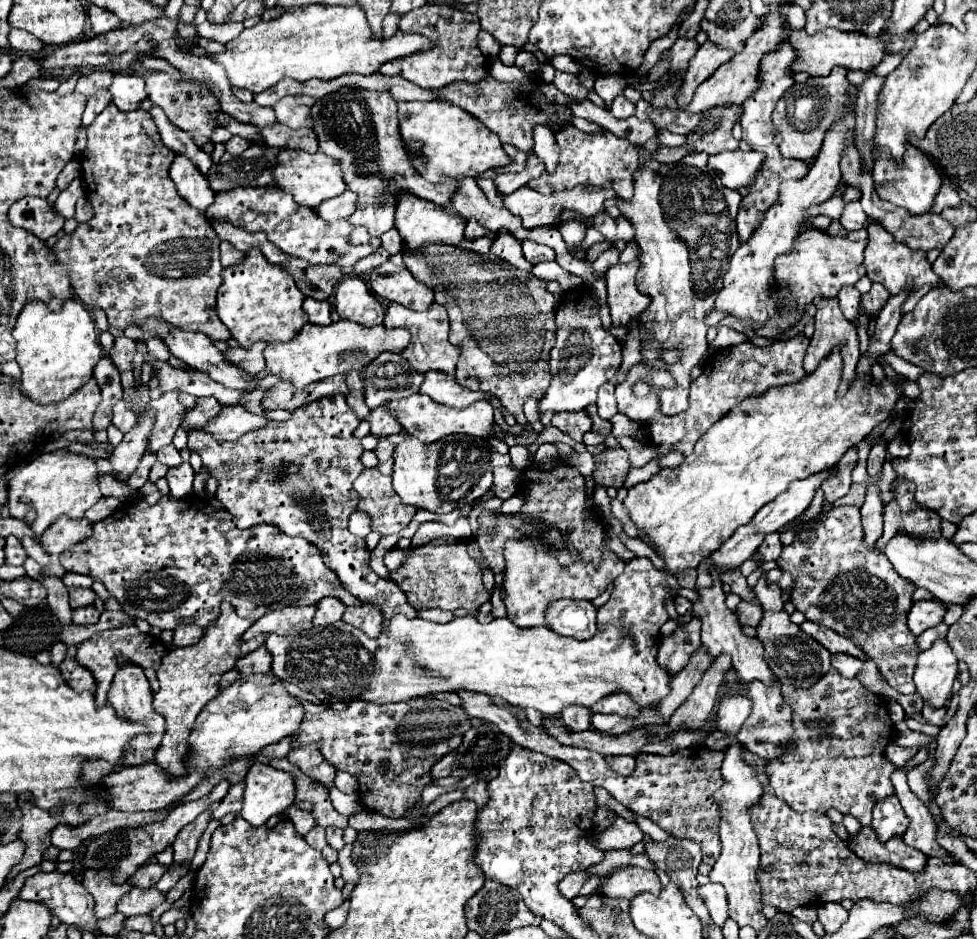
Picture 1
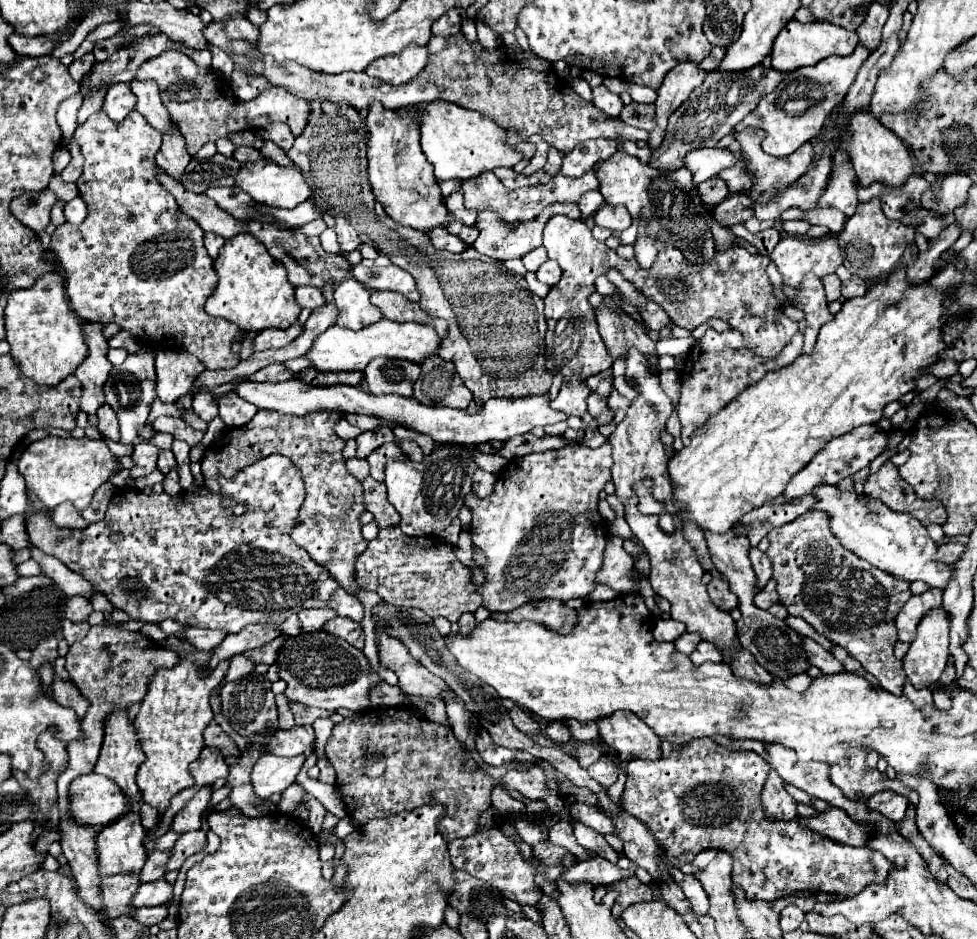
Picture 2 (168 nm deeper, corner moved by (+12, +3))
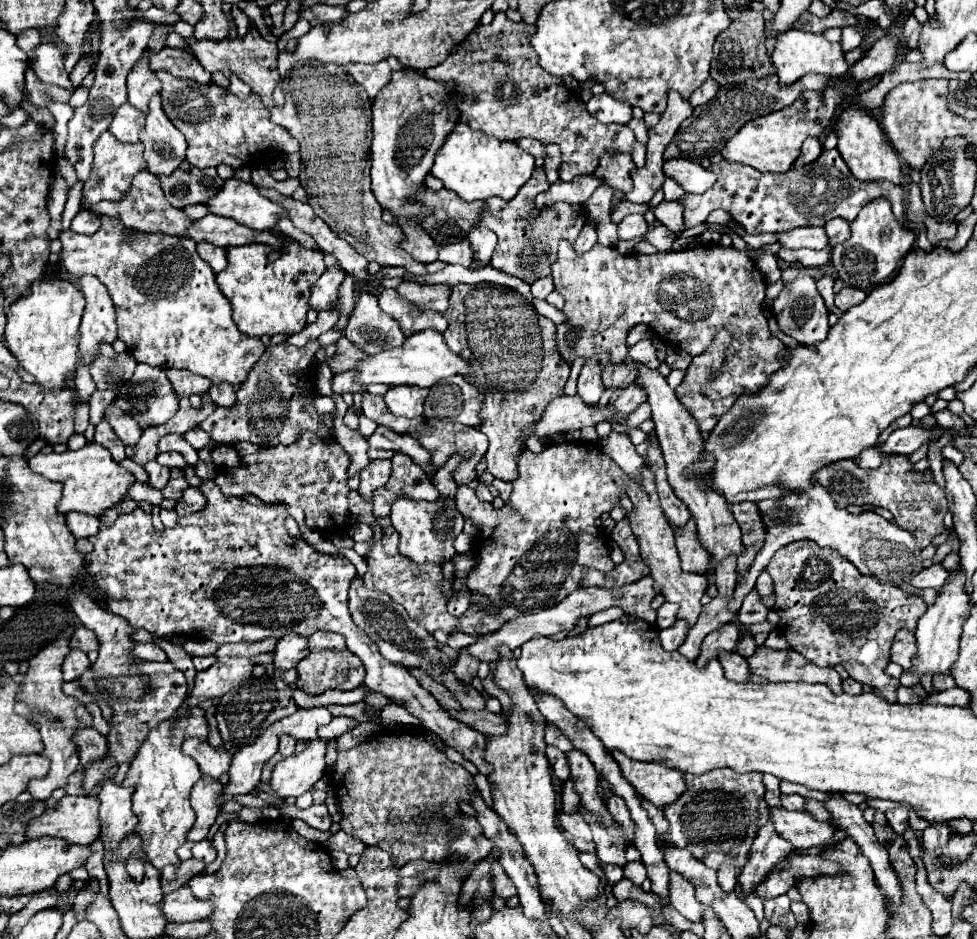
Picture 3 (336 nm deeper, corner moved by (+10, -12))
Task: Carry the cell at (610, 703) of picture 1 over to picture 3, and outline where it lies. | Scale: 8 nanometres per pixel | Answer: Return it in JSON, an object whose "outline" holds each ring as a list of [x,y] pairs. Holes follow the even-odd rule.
{"outline":[[[621,752],[611,754],[619,764],[625,780],[633,784],[635,790],[657,808],[673,804],[683,792],[687,792],[683,772],[667,768],[663,762],[635,762]]]}

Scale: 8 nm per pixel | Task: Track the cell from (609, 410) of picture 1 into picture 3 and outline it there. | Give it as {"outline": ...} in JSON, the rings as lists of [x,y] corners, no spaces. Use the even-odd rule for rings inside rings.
{"outline":[[[629,360],[619,362],[617,366],[611,364],[611,366],[607,366],[607,368],[603,370],[603,382],[605,382],[607,388],[613,386],[613,388],[621,390],[621,388],[629,386],[635,378],[637,378],[637,368],[631,366]]]}

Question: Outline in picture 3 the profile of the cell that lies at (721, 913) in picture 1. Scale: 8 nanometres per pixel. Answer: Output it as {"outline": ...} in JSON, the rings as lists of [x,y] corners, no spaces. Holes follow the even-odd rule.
{"outline":[[[673,870],[669,872],[669,900],[671,900],[671,906],[691,922],[701,920],[703,906],[695,898],[695,886],[687,876]]]}

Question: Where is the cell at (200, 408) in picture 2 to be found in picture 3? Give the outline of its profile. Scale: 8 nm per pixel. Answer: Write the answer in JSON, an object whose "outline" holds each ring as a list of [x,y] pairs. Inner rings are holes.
{"outline":[[[309,340],[303,348],[291,346],[287,342],[277,346],[267,346],[265,354],[251,368],[247,380],[237,390],[237,404],[233,408],[215,408],[199,428],[203,428],[217,444],[235,444],[235,442],[253,442],[261,448],[271,448],[277,444],[297,442],[299,436],[307,430],[317,432],[321,440],[335,438],[333,418],[319,416],[313,400],[315,392],[315,360],[321,348],[319,340]]]}

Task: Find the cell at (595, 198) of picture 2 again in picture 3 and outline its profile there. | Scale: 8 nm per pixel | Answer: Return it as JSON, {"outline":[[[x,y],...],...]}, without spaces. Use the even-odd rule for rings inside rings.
{"outline":[[[585,224],[583,232],[581,232],[581,234],[579,234],[579,238],[575,240],[573,248],[575,248],[575,252],[577,252],[577,254],[583,254],[583,252],[591,250],[595,244],[597,244],[597,234],[595,234],[595,228],[591,228],[589,224]]]}

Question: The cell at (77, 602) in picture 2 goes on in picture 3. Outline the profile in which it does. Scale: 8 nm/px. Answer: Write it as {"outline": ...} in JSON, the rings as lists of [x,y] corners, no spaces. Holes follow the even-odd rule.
{"outline":[[[79,626],[71,638],[71,648],[79,648],[83,652],[91,652],[99,648],[99,640],[95,636],[95,632],[91,632],[85,626]]]}

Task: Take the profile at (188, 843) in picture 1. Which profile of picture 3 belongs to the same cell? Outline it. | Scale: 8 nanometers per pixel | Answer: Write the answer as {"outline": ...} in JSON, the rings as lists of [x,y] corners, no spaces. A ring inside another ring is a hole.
{"outline":[[[199,778],[197,784],[191,790],[191,806],[197,814],[195,826],[191,828],[191,832],[187,834],[189,840],[193,842],[201,842],[207,834],[209,828],[213,826],[217,814],[219,814],[219,796],[221,796],[221,782],[213,780],[213,778]]]}

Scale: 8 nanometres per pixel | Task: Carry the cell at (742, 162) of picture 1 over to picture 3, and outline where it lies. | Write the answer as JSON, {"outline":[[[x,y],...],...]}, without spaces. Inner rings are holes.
{"outline":[[[671,158],[663,164],[663,174],[673,178],[687,194],[703,194],[711,184],[715,184],[715,176],[697,162],[685,158]]]}

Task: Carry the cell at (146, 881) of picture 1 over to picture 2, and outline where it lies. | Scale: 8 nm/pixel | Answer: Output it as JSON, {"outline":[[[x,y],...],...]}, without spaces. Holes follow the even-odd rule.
{"outline":[[[153,851],[149,853],[143,869],[141,869],[141,875],[139,879],[141,881],[155,881],[155,879],[161,879],[165,875],[165,861],[169,859],[169,851]]]}

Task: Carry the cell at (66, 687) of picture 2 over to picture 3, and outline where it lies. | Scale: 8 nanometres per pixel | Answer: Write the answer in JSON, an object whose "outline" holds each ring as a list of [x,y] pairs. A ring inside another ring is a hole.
{"outline":[[[95,728],[77,730],[73,740],[79,748],[79,760],[81,760],[83,768],[89,766],[91,762],[103,760],[107,756],[107,740]]]}

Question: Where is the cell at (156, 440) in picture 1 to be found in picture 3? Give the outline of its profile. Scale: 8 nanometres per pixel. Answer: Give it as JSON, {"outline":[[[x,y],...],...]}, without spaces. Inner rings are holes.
{"outline":[[[167,370],[167,378],[171,380],[175,392],[179,398],[187,398],[191,394],[207,394],[209,386],[211,386],[211,380],[199,376],[199,374],[191,374],[191,372],[183,372],[183,370]]]}

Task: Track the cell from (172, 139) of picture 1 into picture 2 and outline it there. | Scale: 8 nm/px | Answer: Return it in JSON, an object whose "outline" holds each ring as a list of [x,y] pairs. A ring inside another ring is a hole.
{"outline":[[[131,81],[131,89],[137,95],[137,111],[147,119],[147,123],[151,127],[155,127],[161,133],[167,133],[173,129],[169,111],[165,109],[165,105],[159,99],[159,89],[157,85],[153,85],[153,81]]]}

